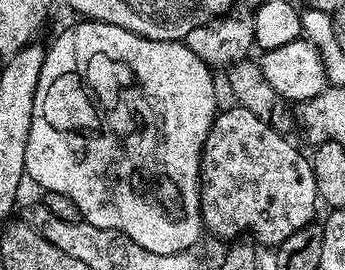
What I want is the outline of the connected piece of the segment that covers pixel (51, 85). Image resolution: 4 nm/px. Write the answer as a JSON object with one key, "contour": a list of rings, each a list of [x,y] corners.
{"contour":[[[82,19],[81,24],[73,24],[65,28],[57,36],[53,45],[48,45],[43,70],[39,74],[39,86],[35,90],[35,102],[31,114],[31,126],[27,134],[25,147],[25,175],[41,187],[45,192],[67,194],[75,206],[79,206],[81,219],[91,226],[99,226],[107,230],[115,230],[127,234],[143,250],[151,250],[151,254],[175,254],[188,252],[193,243],[203,236],[201,222],[201,150],[205,145],[207,134],[211,130],[213,120],[217,117],[217,88],[213,85],[214,73],[209,65],[204,64],[184,42],[176,40],[148,40],[134,32],[123,30],[114,24],[105,24],[101,20]]]}

